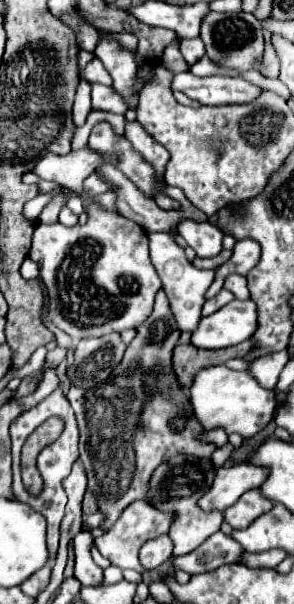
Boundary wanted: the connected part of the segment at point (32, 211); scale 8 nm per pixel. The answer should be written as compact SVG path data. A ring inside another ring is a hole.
M58 187L54 192L51 194L43 194L38 195L37 197L29 200L25 206L23 213L26 218L28 218L31 221L38 221L38 217L44 207L51 201L51 199L60 192L61 188Z

